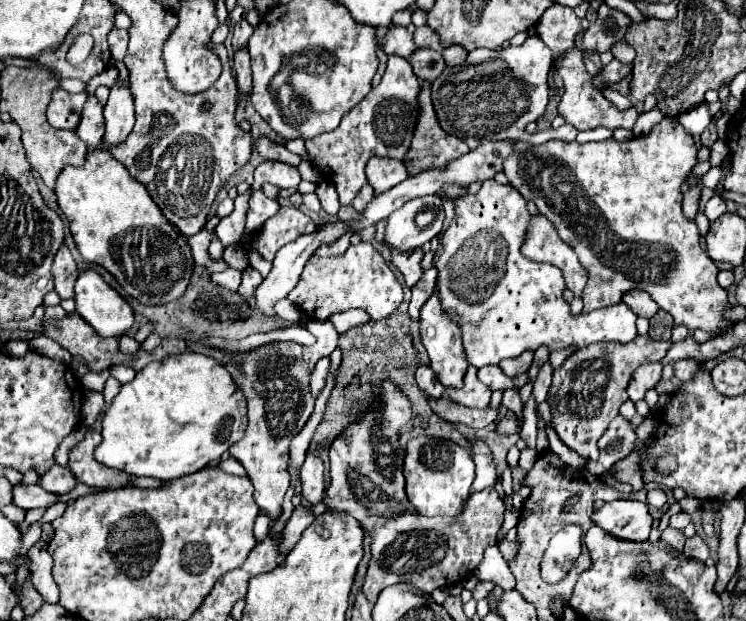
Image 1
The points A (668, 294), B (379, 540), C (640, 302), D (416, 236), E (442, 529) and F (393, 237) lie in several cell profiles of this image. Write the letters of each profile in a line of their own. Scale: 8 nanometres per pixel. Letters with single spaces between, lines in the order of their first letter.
A
B E
C
D F

